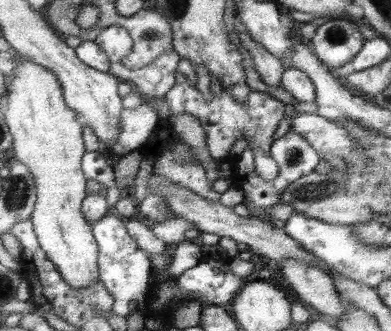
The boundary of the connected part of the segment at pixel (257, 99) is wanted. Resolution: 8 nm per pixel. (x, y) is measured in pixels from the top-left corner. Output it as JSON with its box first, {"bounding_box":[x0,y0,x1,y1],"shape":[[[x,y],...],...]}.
{"bounding_box":[167,80,289,182],"shape":[[[185,80],[183,84],[177,84],[177,88],[173,88],[173,92],[169,92],[167,100],[171,106],[171,114],[191,114],[195,116],[205,132],[207,132],[207,142],[209,142],[209,150],[213,158],[225,158],[229,156],[231,146],[235,144],[237,138],[245,138],[249,142],[249,146],[253,148],[255,162],[257,162],[257,172],[261,178],[265,178],[267,182],[275,182],[281,174],[281,164],[273,158],[273,144],[277,144],[275,140],[275,132],[279,130],[281,120],[287,116],[289,106],[285,106],[283,102],[275,100],[273,96],[249,96],[245,102],[237,102],[235,94],[229,92],[221,92],[221,94],[209,94],[209,98],[197,90],[197,84],[193,86],[193,82]]]}

